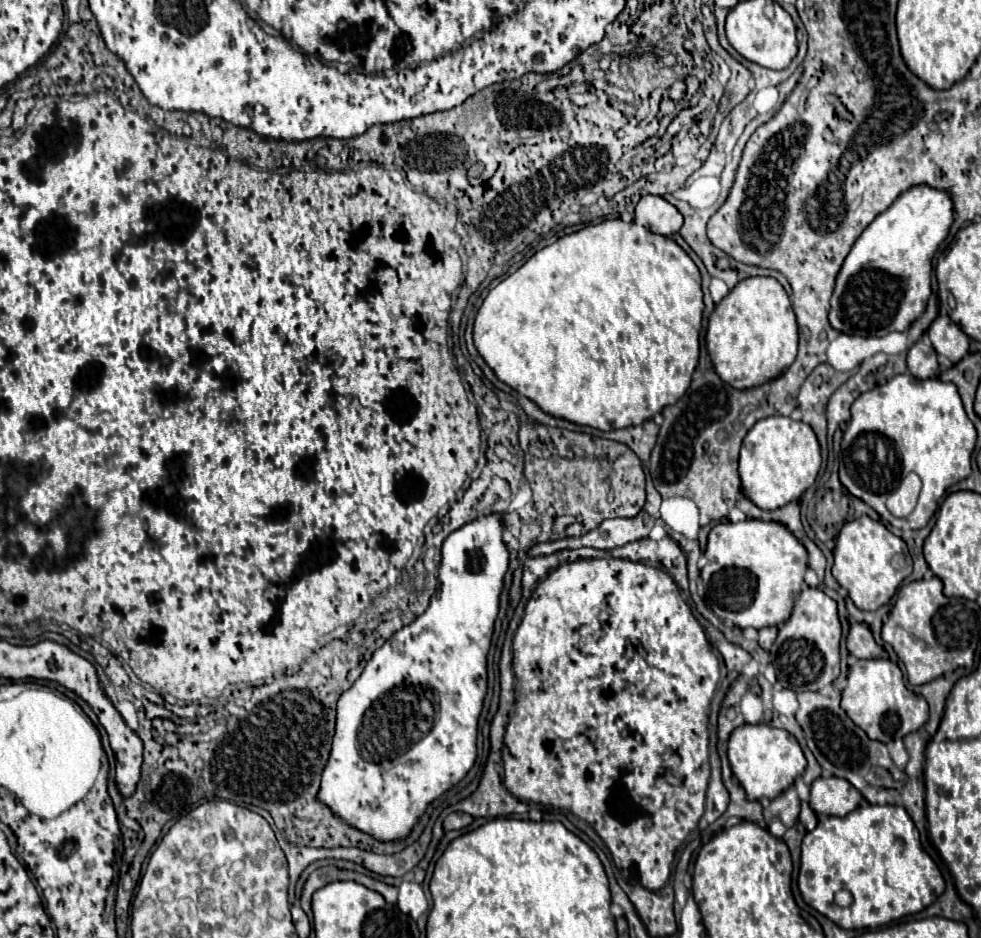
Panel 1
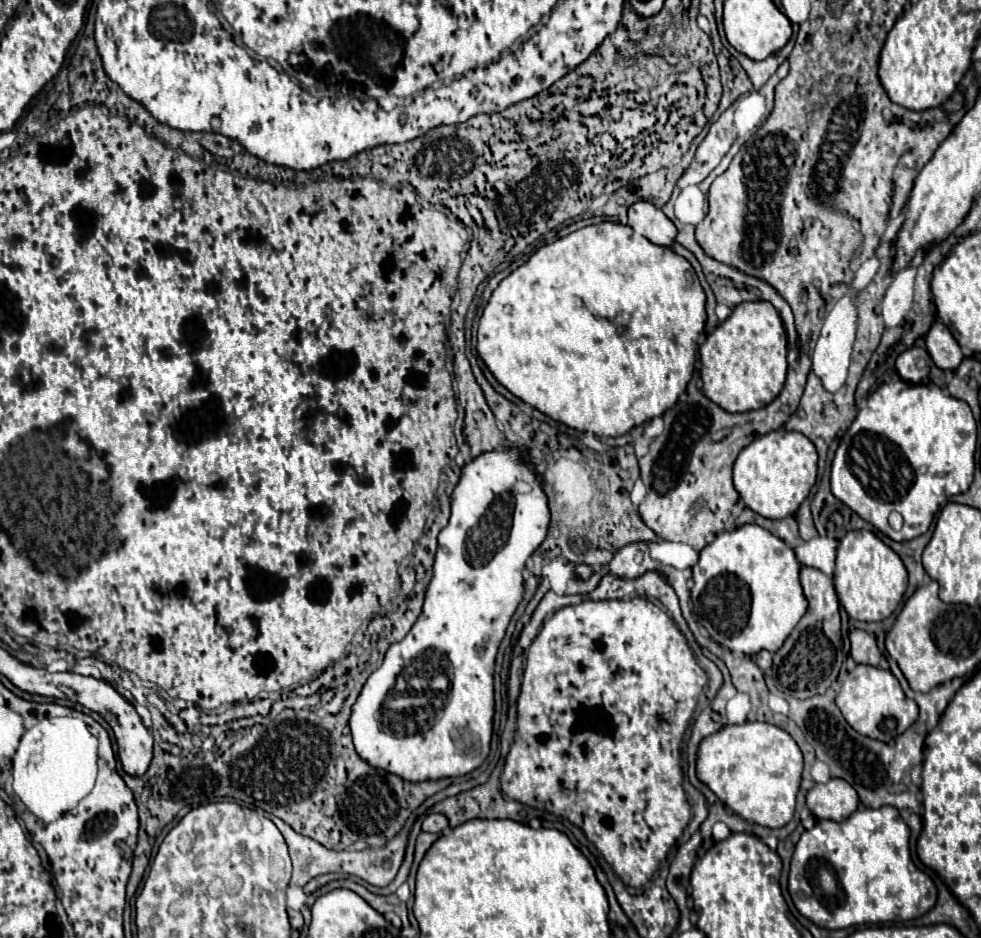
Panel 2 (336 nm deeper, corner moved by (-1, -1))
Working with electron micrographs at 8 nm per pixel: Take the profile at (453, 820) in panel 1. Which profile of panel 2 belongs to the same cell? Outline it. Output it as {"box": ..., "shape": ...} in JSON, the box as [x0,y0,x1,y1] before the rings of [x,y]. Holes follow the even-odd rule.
{"box":[423,815,449,833],"shape":[[[427,815],[423,821],[423,831],[429,831],[429,833],[441,833],[447,827],[449,827],[449,821],[445,815]]]}

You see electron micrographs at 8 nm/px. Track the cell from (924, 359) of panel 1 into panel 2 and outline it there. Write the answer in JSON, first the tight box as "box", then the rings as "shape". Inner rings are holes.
{"box":[895,347,931,383],"shape":[[[911,347],[897,357],[895,369],[903,381],[923,383],[927,381],[927,375],[931,369],[931,357],[923,347]]]}

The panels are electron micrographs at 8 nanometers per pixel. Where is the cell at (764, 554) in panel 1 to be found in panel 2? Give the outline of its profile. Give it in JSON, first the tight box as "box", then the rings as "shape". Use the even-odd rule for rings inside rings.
{"box":[693,523,807,655],"shape":[[[755,523],[719,533],[693,567],[693,615],[725,649],[745,655],[757,655],[763,649],[775,653],[807,611],[799,569],[793,549]]]}

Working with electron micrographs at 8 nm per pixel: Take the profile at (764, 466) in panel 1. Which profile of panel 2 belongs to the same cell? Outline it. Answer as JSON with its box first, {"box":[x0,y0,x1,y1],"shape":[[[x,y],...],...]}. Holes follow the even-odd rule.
{"box":[733,431,817,519],"shape":[[[771,431],[747,445],[733,467],[733,485],[743,503],[767,519],[785,519],[793,515],[809,495],[817,479],[815,445],[795,431]]]}

